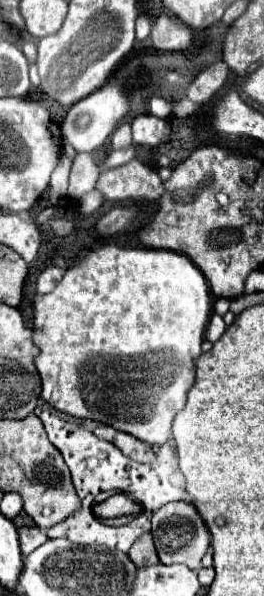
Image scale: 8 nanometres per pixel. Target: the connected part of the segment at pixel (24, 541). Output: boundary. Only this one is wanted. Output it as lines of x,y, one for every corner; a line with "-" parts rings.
21,527
19,541
21,541
21,553
27,557
31,551
35,551
47,541
47,535
39,527

